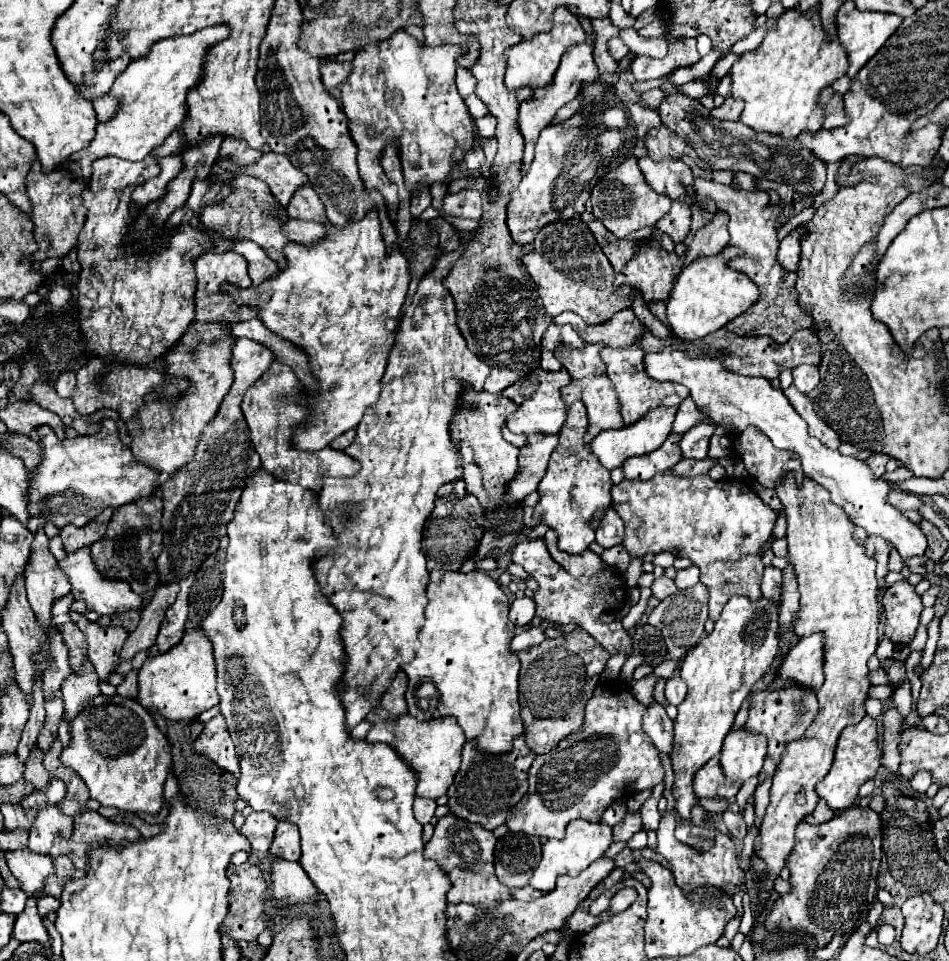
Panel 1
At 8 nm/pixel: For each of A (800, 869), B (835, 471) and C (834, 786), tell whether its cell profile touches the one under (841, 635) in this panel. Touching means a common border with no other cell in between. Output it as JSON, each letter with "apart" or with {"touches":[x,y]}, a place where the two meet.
{"A":{"touches":[794,841]},"B":{"touches":[831,498]},"C":{"touches":[834,753]}}

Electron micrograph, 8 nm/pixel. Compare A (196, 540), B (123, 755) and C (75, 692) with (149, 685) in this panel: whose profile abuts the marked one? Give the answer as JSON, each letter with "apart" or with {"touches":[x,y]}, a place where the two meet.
{"A":{"touches":[176,643]},"B":{"touches":[141,704]},"C":"apart"}

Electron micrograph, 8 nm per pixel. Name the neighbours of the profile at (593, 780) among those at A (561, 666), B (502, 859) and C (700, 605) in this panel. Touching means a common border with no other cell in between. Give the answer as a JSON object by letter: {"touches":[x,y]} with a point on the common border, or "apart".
{"A":{"touches":[585,706]},"B":{"touches":[524,833]},"C":{"touches":[635,697]}}

